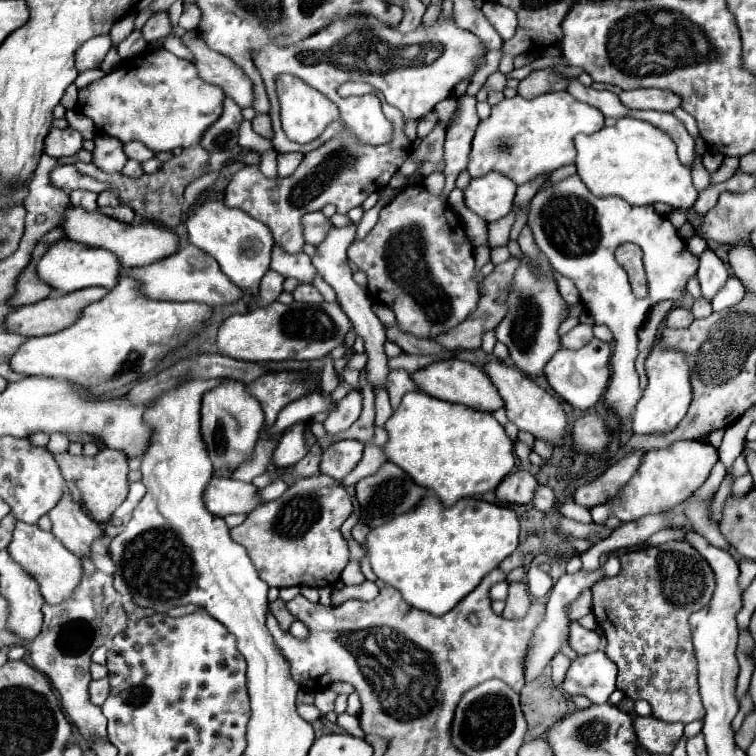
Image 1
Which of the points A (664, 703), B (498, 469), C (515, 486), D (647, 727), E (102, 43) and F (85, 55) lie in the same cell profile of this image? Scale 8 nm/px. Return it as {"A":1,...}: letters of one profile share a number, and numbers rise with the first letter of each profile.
{"A":1,"B":2,"C":3,"D":4,"E":5,"F":5}

